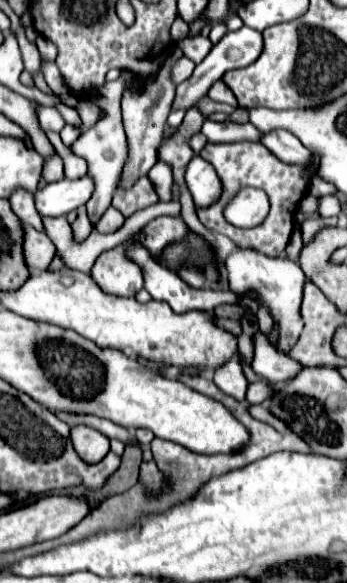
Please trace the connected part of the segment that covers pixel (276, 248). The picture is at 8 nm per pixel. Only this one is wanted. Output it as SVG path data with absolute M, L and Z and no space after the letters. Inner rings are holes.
M259 142L206 143L206 147L200 151L200 157L214 165L214 169L216 169L216 173L224 185L224 193L222 193L218 203L214 203L208 209L198 209L198 217L200 217L202 225L208 231L216 231L216 233L230 237L242 249L254 249L254 251L260 251L268 257L282 257L284 247L288 245L288 239L290 239L292 229L294 229L294 215L296 215L298 205L304 199L306 189L308 189L306 171L302 167L282 163L276 155L272 155ZM244 187L262 189L270 197L270 213L268 213L266 221L254 229L238 229L232 223L228 223L224 213L222 213L222 207L236 195L236 191L240 191Z

